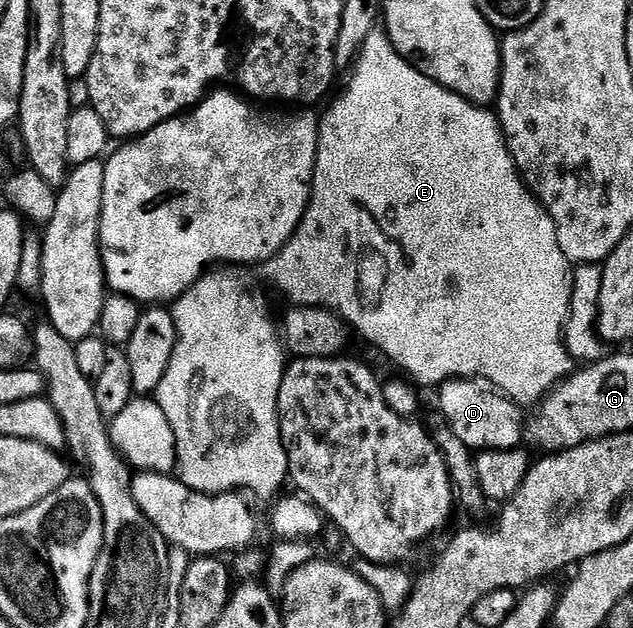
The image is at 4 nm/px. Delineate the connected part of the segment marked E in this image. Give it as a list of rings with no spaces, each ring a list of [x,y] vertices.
[[[383,28],[374,30],[369,36],[369,40],[365,40],[365,44],[355,60],[355,65],[349,71],[349,77],[351,79],[348,80],[347,87],[343,90],[343,95],[327,111],[322,111],[319,123],[319,151],[315,161],[315,179],[311,182],[311,202],[307,205],[305,216],[301,220],[301,224],[296,228],[293,237],[280,248],[278,254],[272,256],[265,263],[268,280],[277,289],[283,290],[284,296],[289,300],[288,303],[296,306],[322,306],[324,310],[335,311],[358,337],[360,334],[369,345],[376,346],[393,365],[400,366],[404,370],[404,372],[402,371],[404,375],[411,374],[407,375],[410,381],[418,384],[420,387],[434,386],[434,388],[439,388],[443,383],[451,379],[480,377],[491,381],[495,385],[496,390],[518,403],[520,407],[534,407],[542,402],[564,378],[571,377],[573,373],[573,359],[563,342],[563,331],[567,325],[567,315],[571,309],[571,297],[573,296],[573,263],[565,256],[565,252],[561,252],[561,244],[557,244],[557,228],[547,214],[547,209],[540,204],[538,197],[531,193],[523,177],[520,176],[519,169],[515,167],[515,161],[511,158],[503,127],[499,125],[498,117],[490,109],[476,106],[474,102],[465,100],[459,94],[452,92],[452,90],[446,90],[441,84],[437,84],[429,76],[421,73],[414,64],[406,62],[393,48],[393,44],[387,38],[386,29]]]

